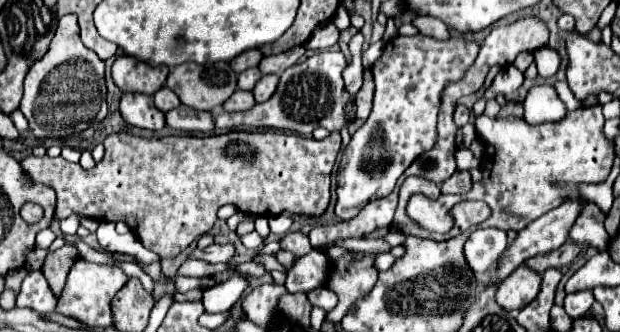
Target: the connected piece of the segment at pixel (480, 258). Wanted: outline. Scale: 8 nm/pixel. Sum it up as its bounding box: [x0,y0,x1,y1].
[465,229,507,273]

